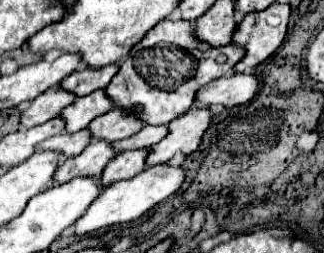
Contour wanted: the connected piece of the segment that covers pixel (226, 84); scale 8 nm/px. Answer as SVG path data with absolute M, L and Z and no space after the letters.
M233 73L233 75L223 75L203 89L195 93L195 107L213 107L213 105L223 105L223 107L233 107L233 105L243 105L253 99L257 93L257 77L255 75L245 75L245 73Z

